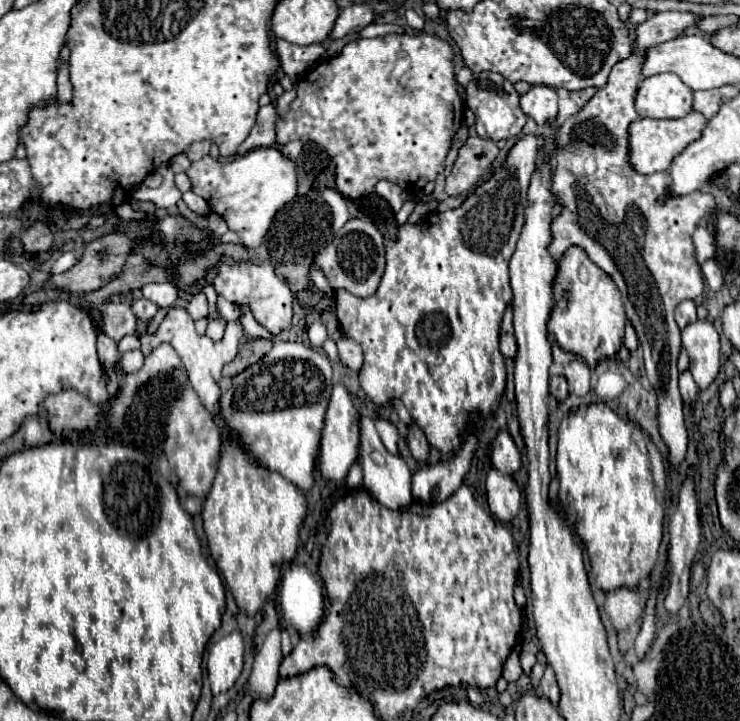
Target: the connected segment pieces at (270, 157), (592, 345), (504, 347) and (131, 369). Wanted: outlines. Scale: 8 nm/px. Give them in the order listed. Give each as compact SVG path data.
M254 148L228 162L204 156L190 164L186 176L192 182L192 192L204 198L210 208L220 214L230 230L236 230L242 244L256 248L266 236L274 214L296 196L296 168L278 148Z
M570 246L560 260L560 274L554 286L556 308L548 322L548 332L554 334L558 346L580 356L586 364L596 366L600 360L618 352L624 338L626 314L620 290L614 280L598 268L580 246Z
M508 306L502 318L502 328L500 328L500 352L506 358L514 358L516 356L516 340L512 334L512 308Z
M132 350L132 352L126 352L122 358L120 358L120 366L126 374L134 374L142 368L144 364L144 354L140 350Z

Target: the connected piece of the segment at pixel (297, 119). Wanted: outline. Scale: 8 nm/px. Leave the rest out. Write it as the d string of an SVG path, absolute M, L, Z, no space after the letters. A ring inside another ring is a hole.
M388 34L378 38L358 38L348 42L334 58L324 60L298 84L298 96L290 104L284 120L278 120L278 144L290 140L312 140L322 146L336 164L336 184L340 194L360 198L372 192L380 178L396 182L406 192L418 192L444 168L452 136L462 126L464 100L458 92L454 48L436 34Z

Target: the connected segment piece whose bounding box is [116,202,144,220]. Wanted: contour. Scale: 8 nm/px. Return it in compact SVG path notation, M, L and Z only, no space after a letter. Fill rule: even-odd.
M128 202L116 206L116 214L118 214L122 220L132 220L132 218L142 218L142 216L144 216L144 214L138 212L138 210L132 210Z

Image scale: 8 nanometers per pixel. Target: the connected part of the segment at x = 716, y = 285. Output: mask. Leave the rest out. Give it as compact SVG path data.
M710 258L710 260L706 260L706 262L702 264L702 274L704 274L706 284L708 284L708 288L710 288L712 292L718 292L718 290L722 288L724 270L722 270L722 266L720 266L714 258Z

